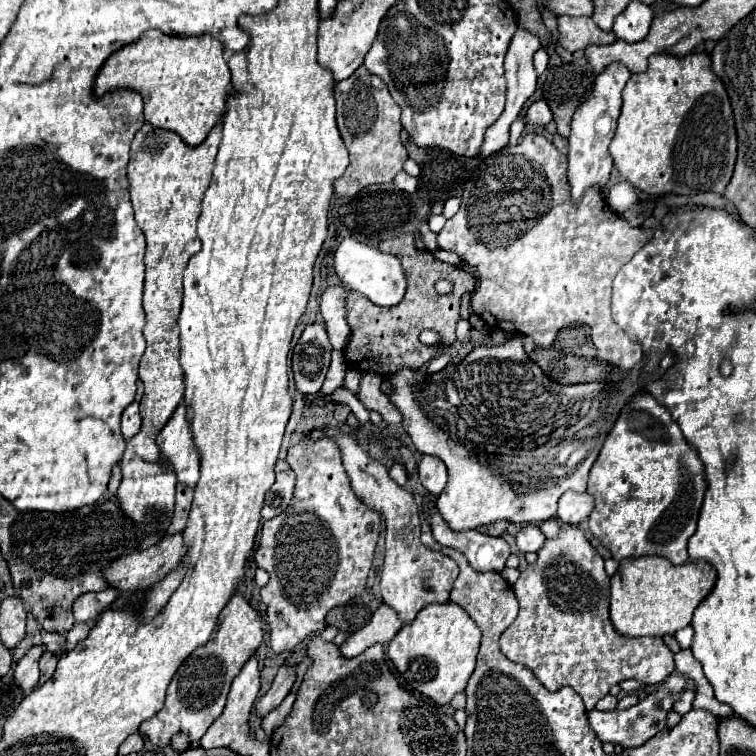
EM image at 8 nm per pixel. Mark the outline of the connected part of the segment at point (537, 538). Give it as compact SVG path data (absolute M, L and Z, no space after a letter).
M527 524L519 530L517 534L517 548L521 552L539 552L541 546L545 544L545 534L541 532L541 528L537 524Z

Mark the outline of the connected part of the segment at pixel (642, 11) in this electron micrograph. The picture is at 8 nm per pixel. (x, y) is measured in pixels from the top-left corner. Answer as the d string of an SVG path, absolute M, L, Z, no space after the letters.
M631 2L623 14L617 16L613 32L619 40L625 42L641 42L649 34L649 26L653 22L653 12L643 2Z

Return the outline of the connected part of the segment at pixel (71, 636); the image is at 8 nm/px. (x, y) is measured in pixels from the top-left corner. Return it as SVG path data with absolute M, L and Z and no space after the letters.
M75 624L75 626L67 632L67 636L65 636L65 638L67 638L67 648L73 648L73 646L81 644L81 642L87 638L89 630L91 630L89 624Z

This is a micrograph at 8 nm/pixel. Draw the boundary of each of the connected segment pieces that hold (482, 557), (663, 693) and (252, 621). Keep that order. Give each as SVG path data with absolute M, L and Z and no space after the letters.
M433 512L431 528L433 528L431 530L433 538L441 546L461 550L467 556L473 570L477 570L477 572L501 572L505 568L505 562L507 562L511 550L503 538L481 534L477 530L453 532L445 526L445 520L437 512Z
M671 674L661 686L659 690L655 690L653 694L649 694L645 700L641 700L639 704L635 704L629 710L613 710L613 712L599 712L599 710L591 710L587 712L589 718L589 726L593 728L593 732L597 734L597 738L601 742L611 742L611 744L623 744L623 748L633 748L633 746L641 746L643 742L647 742L649 738L653 738L657 732L665 730L665 716L673 706L673 696L677 692L681 692L685 688L687 680L681 674Z
M235 592L229 604L221 610L221 616L211 640L205 646L197 648L179 666L177 674L173 676L167 688L165 706L159 710L159 714L141 722L139 734L145 736L151 744L165 748L171 744L175 734L183 732L189 736L189 744L195 746L201 740L201 736L207 732L207 728L213 724L213 720L223 712L231 680L239 674L239 670L243 668L247 658L257 650L261 640L263 640L261 618L249 606L243 594Z

